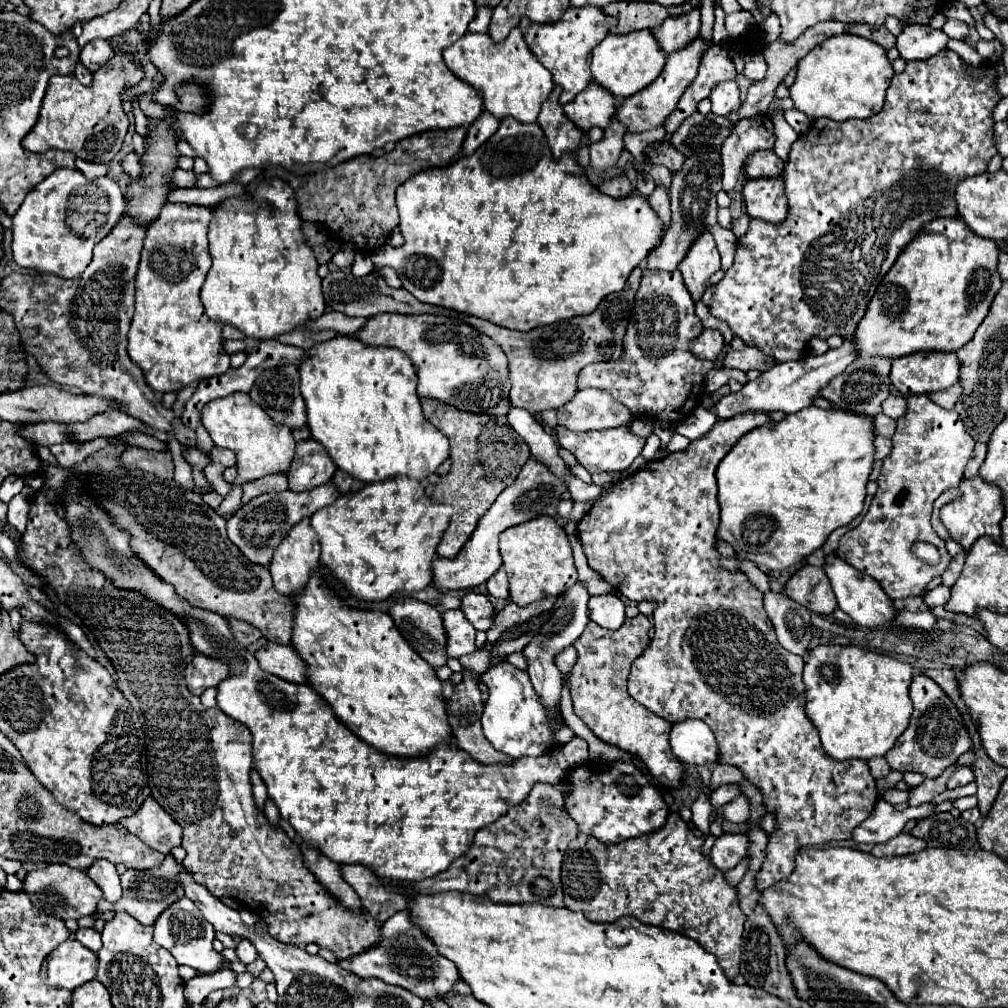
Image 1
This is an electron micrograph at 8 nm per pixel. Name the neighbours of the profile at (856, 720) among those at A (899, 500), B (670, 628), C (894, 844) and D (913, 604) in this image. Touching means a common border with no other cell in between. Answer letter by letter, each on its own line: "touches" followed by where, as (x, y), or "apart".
A: apart
B: touches (815, 727)
C: apart
D: apart

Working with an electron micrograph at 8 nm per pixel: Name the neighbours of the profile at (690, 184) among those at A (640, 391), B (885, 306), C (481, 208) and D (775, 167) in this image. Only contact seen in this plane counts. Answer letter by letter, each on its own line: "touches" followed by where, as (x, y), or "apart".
A: touches (658, 270)
B: apart
C: touches (655, 247)
D: apart

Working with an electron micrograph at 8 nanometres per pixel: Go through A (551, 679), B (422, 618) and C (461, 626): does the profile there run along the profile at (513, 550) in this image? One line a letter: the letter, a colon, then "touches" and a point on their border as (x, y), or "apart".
A: touches (569, 586)
B: apart
C: apart

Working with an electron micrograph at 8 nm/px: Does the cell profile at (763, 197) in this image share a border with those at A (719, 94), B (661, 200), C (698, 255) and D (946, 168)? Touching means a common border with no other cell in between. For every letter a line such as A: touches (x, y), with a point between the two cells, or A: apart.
A: apart
B: apart
C: apart
D: touches (787, 204)

